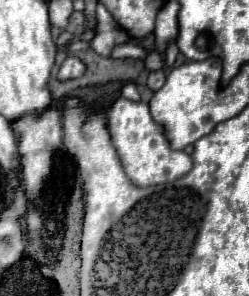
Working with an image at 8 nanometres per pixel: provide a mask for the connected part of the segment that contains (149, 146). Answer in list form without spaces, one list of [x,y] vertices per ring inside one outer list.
[[[118,98],[116,106],[108,110],[108,132],[112,146],[120,158],[120,164],[134,186],[148,188],[156,184],[174,182],[192,170],[192,158],[184,150],[172,150],[168,140],[160,134],[160,126],[152,122],[148,114],[148,104],[144,102],[130,102],[126,98]]]

